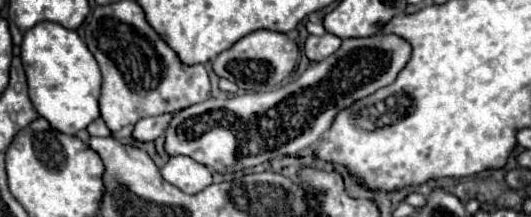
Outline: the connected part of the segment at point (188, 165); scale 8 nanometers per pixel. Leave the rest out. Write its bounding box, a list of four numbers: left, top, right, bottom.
[161,156,211,194]

